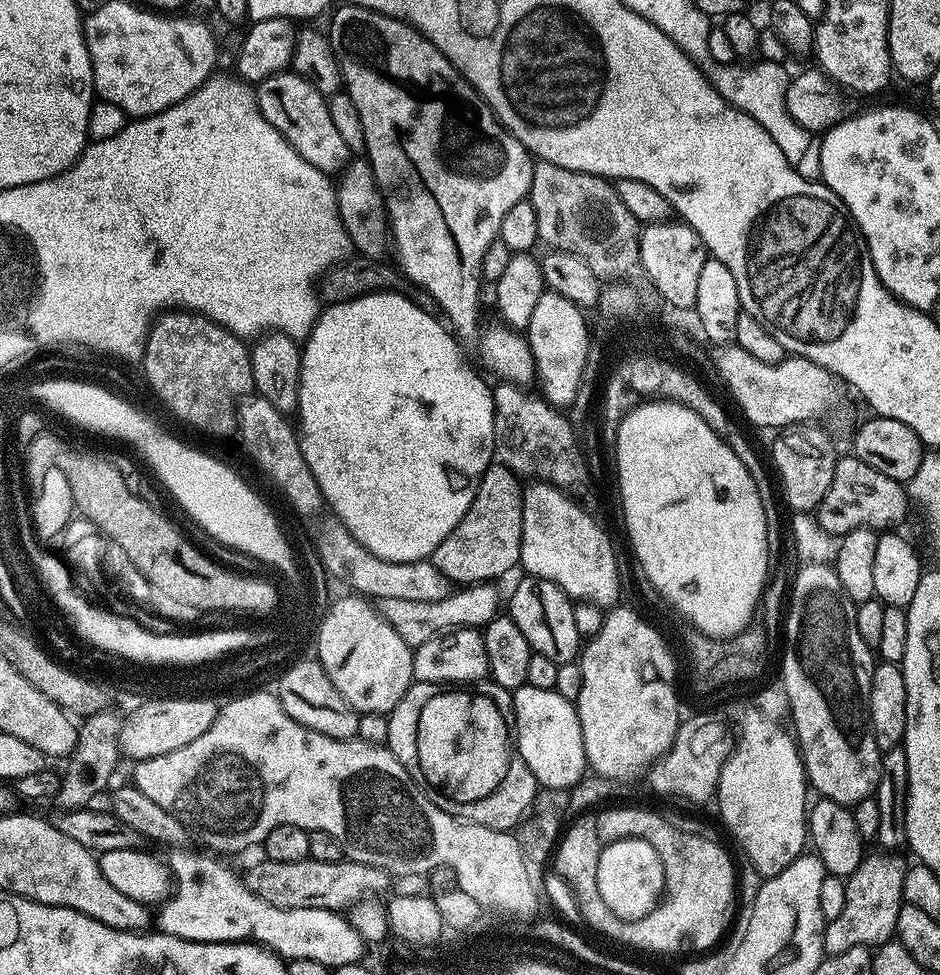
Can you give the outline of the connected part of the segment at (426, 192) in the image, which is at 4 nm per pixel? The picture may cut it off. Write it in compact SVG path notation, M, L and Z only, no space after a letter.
M348 2L333 14L332 25L326 28L326 35L340 63L340 73L344 76L343 87L354 102L354 106L358 106L358 114L362 117L362 130L366 130L364 148L366 159L372 165L376 183L380 185L380 191L384 194L384 202L390 217L390 234L394 239L394 250L396 248L400 254L399 267L403 275L417 288L424 288L436 299L445 317L448 315L460 328L470 328L476 322L476 314L480 306L480 280L482 281L484 254L493 240L497 239L506 212L531 193L534 157L522 146L522 142L518 142L518 138L514 138L507 132L498 117L492 113L492 107L476 93L470 81L407 20L398 16L387 16L372 8L363 8L355 2Z

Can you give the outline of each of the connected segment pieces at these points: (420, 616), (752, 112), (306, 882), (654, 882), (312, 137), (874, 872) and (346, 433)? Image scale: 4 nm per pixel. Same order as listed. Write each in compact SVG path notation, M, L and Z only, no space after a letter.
M477 582L453 591L451 596L438 602L414 602L407 598L382 598L375 601L374 607L387 624L398 633L408 647L416 649L430 638L447 634L454 628L483 629L496 615L500 596L496 593L497 585L492 582Z
M767 58L761 61L761 64L748 64L752 62L720 64L716 62L711 65L712 69L707 69L706 75L716 93L727 104L732 104L750 118L754 118L754 122L758 122L758 126L762 126L762 130L766 130L766 134L774 138L778 150L782 150L782 154L786 154L788 161L795 165L801 161L801 157L804 156L814 136L794 119L786 104L790 72L783 68L785 66L783 63Z
M267 858L261 859L261 864L256 864L248 873L243 873L244 885L262 898L262 902L270 902L270 906L279 908L325 908L331 912L347 910L361 899L365 894L371 893L382 879L379 868L372 868L369 864L359 864L356 860L343 859L338 862L318 862L311 858L302 862L274 862Z
M615 840L613 844L604 844L598 858L598 894L602 894L602 902L610 906L612 915L626 922L635 922L650 914L664 895L664 867L658 850L645 840Z
M295 70L277 72L274 76L267 76L259 81L255 89L256 101L260 112L278 134L282 134L310 162L310 166L319 172L329 174L343 173L350 163L350 153L345 140L338 134L334 122L330 118L328 101L306 78L302 78Z
M879 850L865 855L863 862L846 880L846 906L838 918L827 921L824 930L824 950L831 954L862 946L869 950L887 944L896 936L896 923L901 905L904 904L904 875L909 865L892 850Z
M371 292L365 296L356 296L352 300L329 303L321 311L311 334L302 344L298 439L302 454L306 458L306 466L310 466L310 474L314 474L322 490L325 505L329 509L332 507L331 515L342 521L346 530L350 530L353 538L366 546L366 550L390 562L427 560L431 557L433 550L448 537L450 530L458 526L470 502L474 502L478 482L488 465L493 463L496 451L492 388L468 365L463 350L456 345L455 338L440 322L437 317L426 314L426 310L419 308L403 292Z

